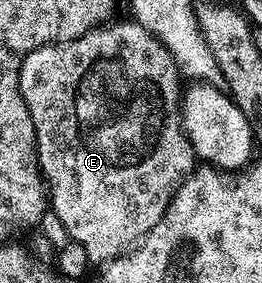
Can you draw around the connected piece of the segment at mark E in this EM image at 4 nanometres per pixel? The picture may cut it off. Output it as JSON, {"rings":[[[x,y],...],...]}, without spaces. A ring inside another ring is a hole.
{"rings":[[[110,21],[105,25],[93,27],[88,33],[84,33],[67,43],[51,43],[49,47],[36,49],[24,57],[22,68],[18,70],[18,88],[24,97],[24,105],[28,105],[28,113],[32,117],[34,149],[38,156],[38,170],[48,188],[49,210],[54,211],[56,217],[60,217],[60,225],[64,225],[64,229],[68,229],[71,240],[81,245],[84,253],[88,253],[91,264],[94,265],[98,265],[98,263],[102,265],[107,261],[121,259],[124,255],[133,251],[142,242],[143,235],[147,235],[162,220],[168,205],[174,200],[172,193],[158,193],[158,191],[148,193],[146,191],[148,183],[152,187],[160,185],[162,189],[168,191],[168,183],[160,175],[150,175],[150,163],[142,165],[142,111],[148,109],[148,105],[152,103],[152,81],[156,83],[158,91],[160,91],[160,87],[164,87],[164,97],[168,101],[174,99],[176,87],[184,87],[184,79],[179,74],[172,53],[159,41],[157,36],[149,32],[148,29],[141,27],[137,21],[129,21],[130,23],[114,22]]]}

